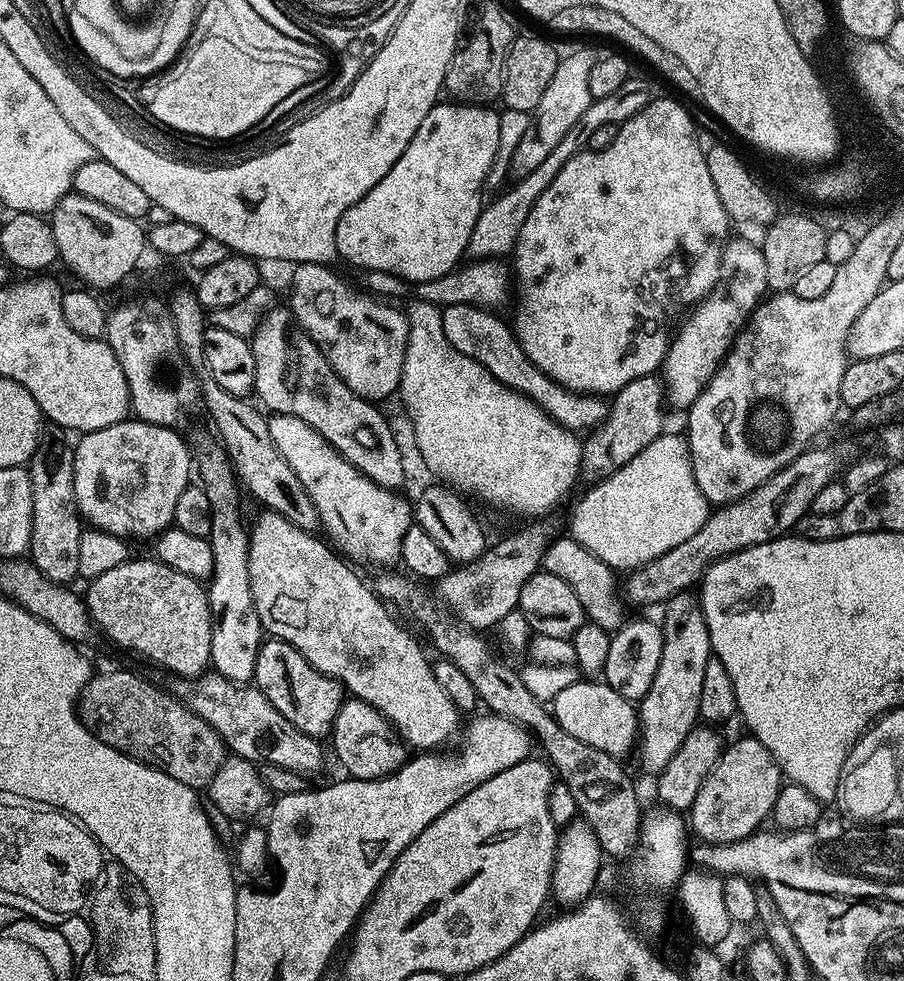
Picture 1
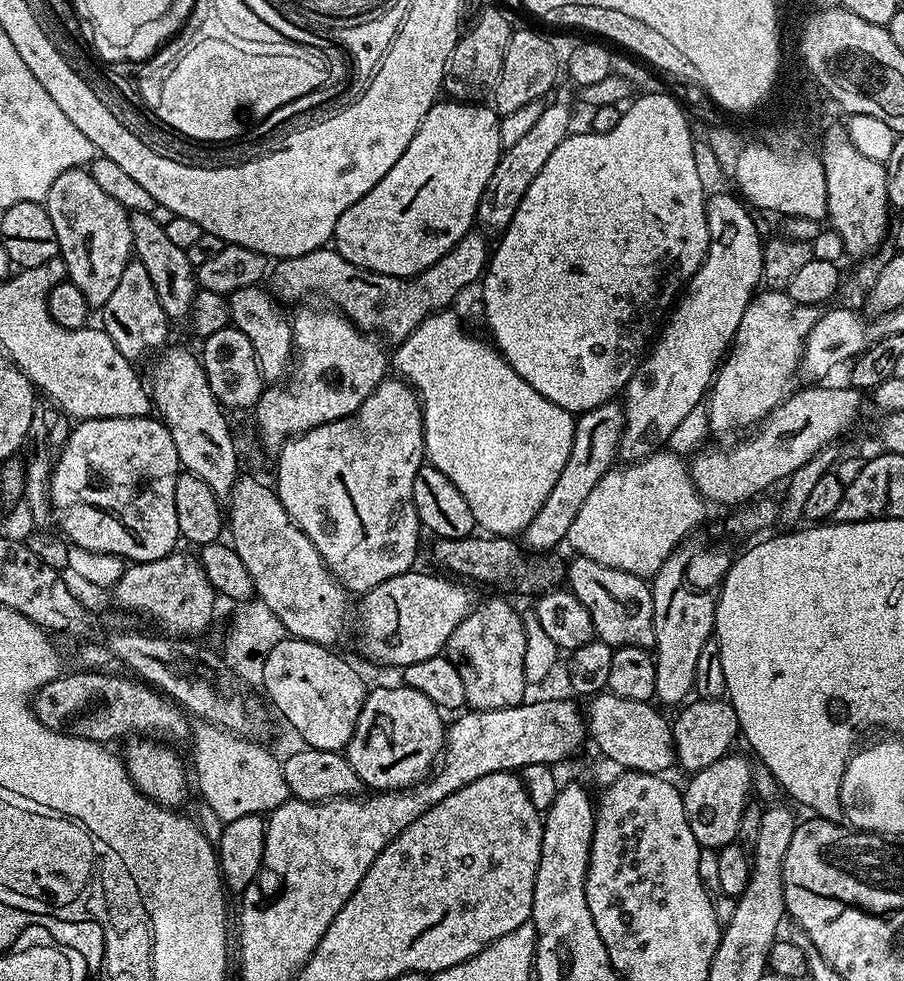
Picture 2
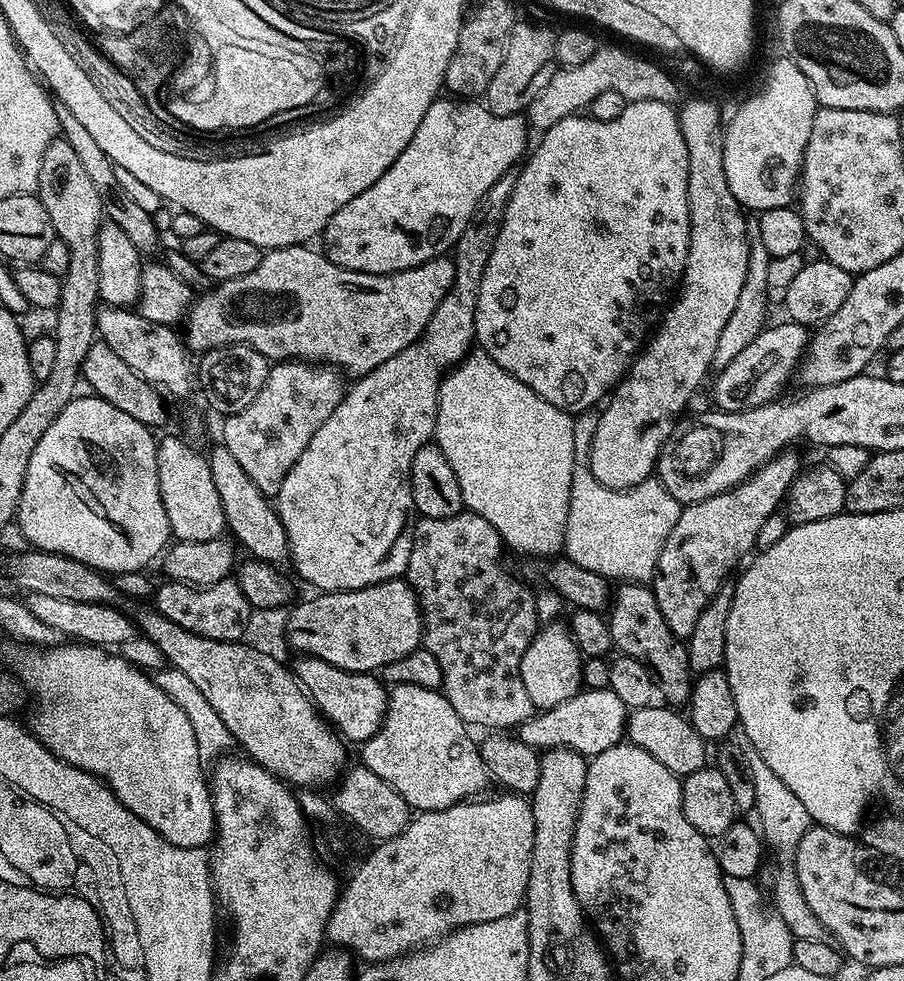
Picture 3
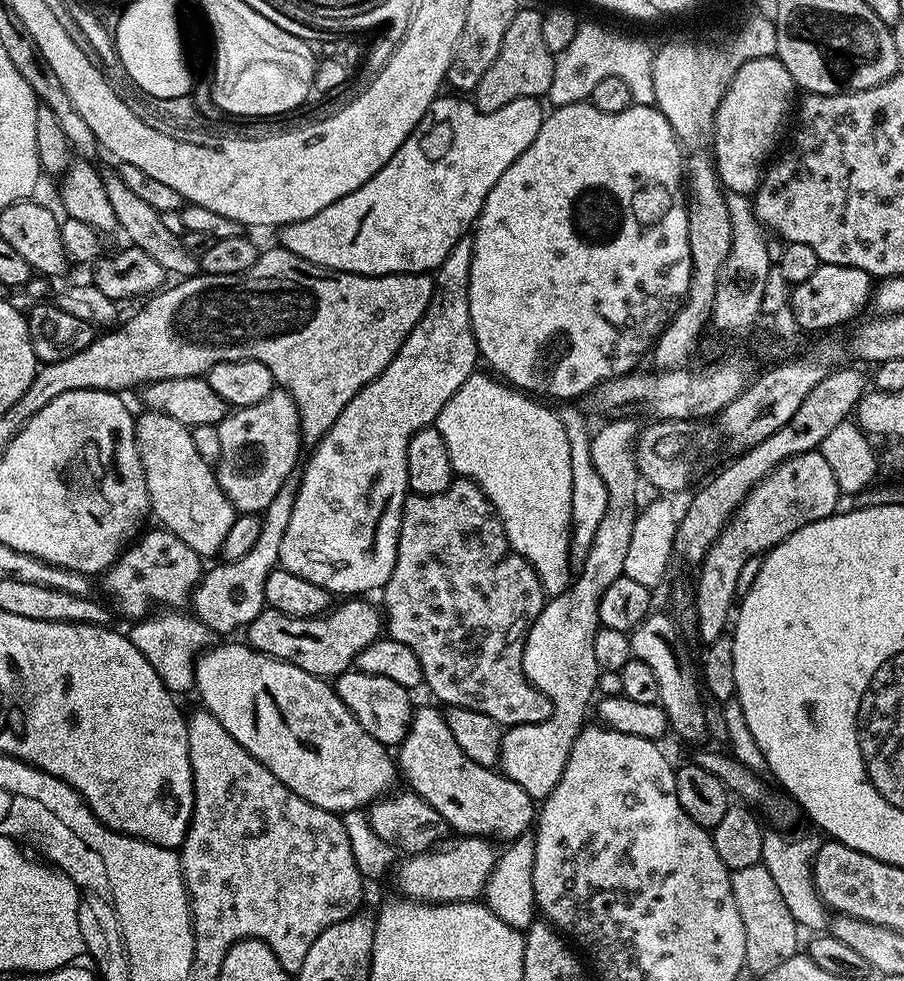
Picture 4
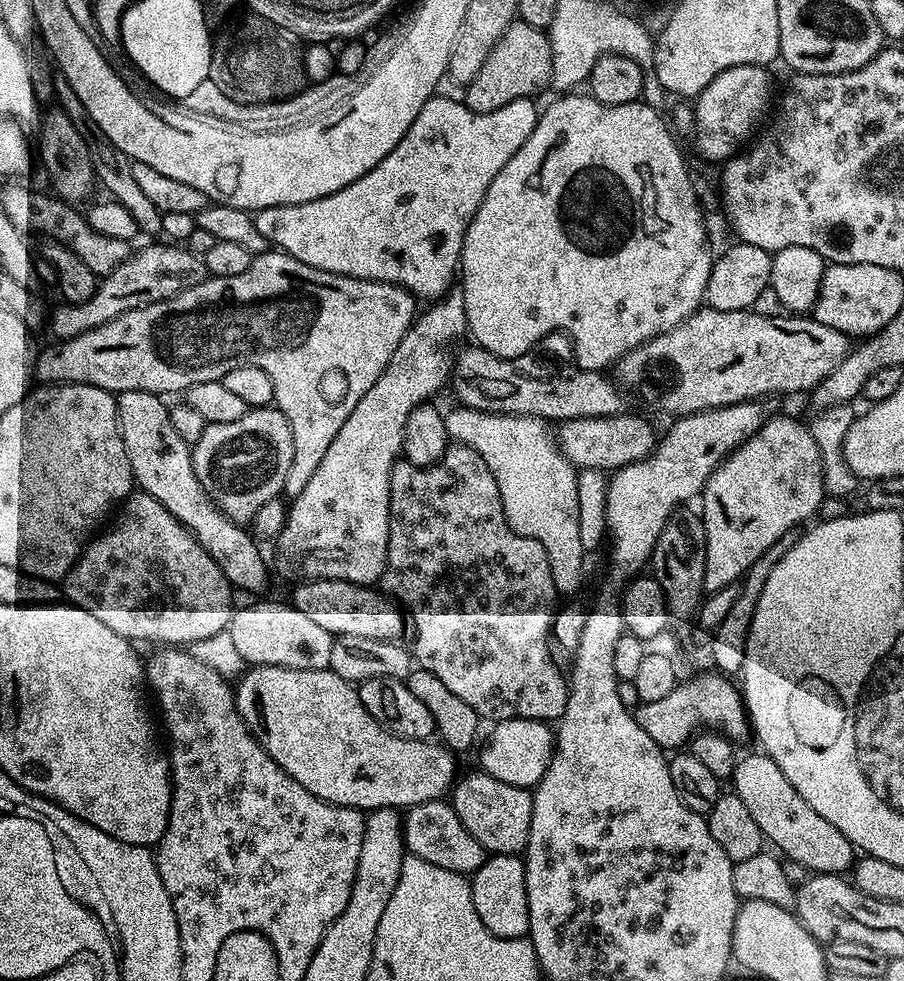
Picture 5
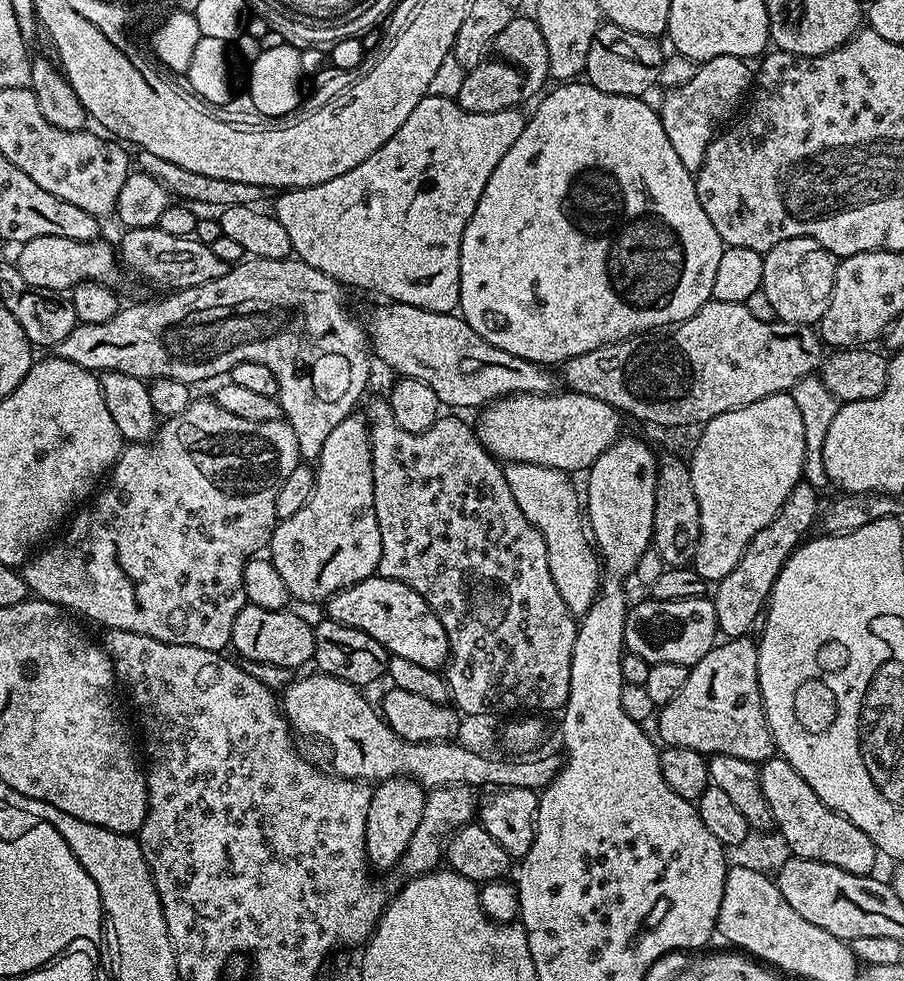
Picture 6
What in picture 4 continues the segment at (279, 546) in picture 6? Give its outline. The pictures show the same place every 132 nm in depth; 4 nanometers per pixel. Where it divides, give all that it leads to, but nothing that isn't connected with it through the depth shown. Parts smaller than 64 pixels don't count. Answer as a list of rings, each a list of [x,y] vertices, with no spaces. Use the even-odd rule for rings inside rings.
[[[471,235],[463,236],[454,246],[454,250],[450,250],[450,254],[446,254],[446,258],[440,263],[440,267],[435,269],[432,300],[428,303],[428,308],[424,311],[423,318],[417,322],[414,330],[410,330],[406,342],[402,342],[398,354],[386,366],[386,370],[382,370],[382,374],[374,377],[349,402],[346,410],[342,410],[342,414],[338,414],[334,426],[330,426],[328,433],[320,439],[319,443],[311,451],[313,454],[308,460],[308,465],[304,468],[304,477],[299,477],[294,510],[290,514],[290,526],[286,526],[286,534],[282,534],[279,567],[285,568],[290,574],[298,574],[298,578],[306,578],[306,582],[314,582],[314,586],[322,586],[327,592],[333,593],[337,597],[356,598],[361,594],[368,594],[364,592],[374,591],[375,588],[376,591],[383,589],[384,583],[390,578],[398,558],[398,540],[404,514],[404,499],[410,494],[408,487],[408,463],[406,462],[410,438],[413,432],[418,431],[418,429],[435,425],[436,415],[442,410],[442,406],[446,406],[446,402],[459,390],[462,382],[466,382],[466,378],[470,378],[473,372],[477,371],[478,353],[476,351],[476,339],[472,333],[472,323],[470,322],[470,262],[473,254],[474,246],[472,245]]]

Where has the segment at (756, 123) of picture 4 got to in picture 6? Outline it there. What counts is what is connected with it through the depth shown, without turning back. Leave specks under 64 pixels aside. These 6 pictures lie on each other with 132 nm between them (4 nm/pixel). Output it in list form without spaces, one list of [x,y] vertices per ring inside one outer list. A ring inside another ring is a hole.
[[[738,56],[705,60],[697,67],[694,78],[685,84],[669,87],[665,91],[668,93],[665,94],[664,101],[658,104],[662,130],[666,130],[670,146],[674,146],[678,159],[688,172],[694,174],[702,166],[713,136],[717,135],[718,129],[725,123],[723,120],[736,107],[739,109],[742,101],[749,95],[754,84],[754,72],[744,64],[747,63]]]

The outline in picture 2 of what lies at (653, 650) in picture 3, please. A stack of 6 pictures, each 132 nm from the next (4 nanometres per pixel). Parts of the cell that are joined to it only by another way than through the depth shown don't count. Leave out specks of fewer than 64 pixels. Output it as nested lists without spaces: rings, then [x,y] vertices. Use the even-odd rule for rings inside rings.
[[[576,554],[566,564],[567,587],[590,610],[594,618],[594,630],[598,639],[613,650],[626,646],[651,649],[656,642],[654,634],[654,602],[649,581],[643,576],[635,576],[626,570],[614,570],[594,562],[590,558]]]

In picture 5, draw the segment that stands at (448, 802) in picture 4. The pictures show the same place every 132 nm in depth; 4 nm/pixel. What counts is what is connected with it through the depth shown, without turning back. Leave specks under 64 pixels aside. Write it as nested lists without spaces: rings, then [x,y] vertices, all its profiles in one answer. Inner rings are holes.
[[[475,770],[469,776],[461,775],[457,779],[451,793],[450,803],[457,812],[462,826],[466,828],[481,843],[488,854],[515,856],[523,853],[528,847],[530,838],[530,822],[532,821],[532,792],[527,788],[519,788],[508,784],[505,780],[494,778],[482,770]]]

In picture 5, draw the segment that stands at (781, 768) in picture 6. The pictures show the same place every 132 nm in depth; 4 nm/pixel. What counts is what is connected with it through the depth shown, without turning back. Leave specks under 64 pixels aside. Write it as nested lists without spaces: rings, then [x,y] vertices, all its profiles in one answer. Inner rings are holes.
[[[755,750],[749,756],[741,755],[736,762],[736,769],[730,777],[731,791],[746,805],[746,810],[758,822],[758,830],[762,830],[765,841],[772,844],[781,857],[793,864],[801,864],[812,874],[844,874],[853,867],[857,859],[857,849],[838,830],[838,826],[826,822],[790,782],[786,782],[786,774],[778,770],[778,762],[765,756],[763,751]]]

